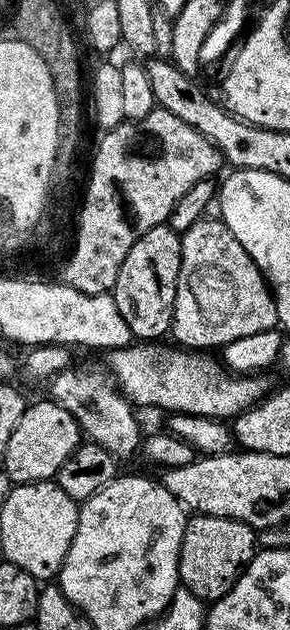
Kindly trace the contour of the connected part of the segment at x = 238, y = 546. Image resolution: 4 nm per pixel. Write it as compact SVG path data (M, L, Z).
M204 513L188 516L179 552L180 586L204 603L221 599L231 590L233 583L237 583L247 564L255 558L255 537L256 530L237 519L214 517Z

